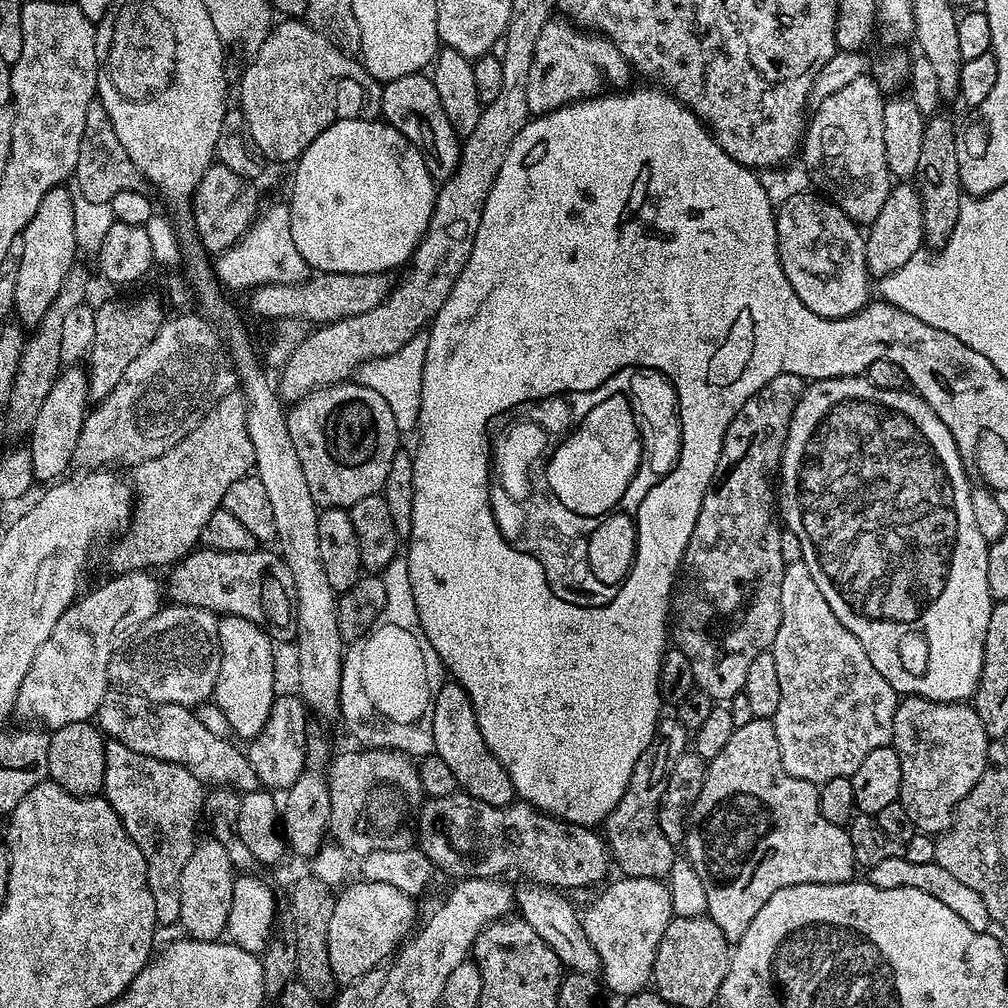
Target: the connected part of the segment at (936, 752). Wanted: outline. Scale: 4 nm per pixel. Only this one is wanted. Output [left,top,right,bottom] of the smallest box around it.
[890,696,990,834]

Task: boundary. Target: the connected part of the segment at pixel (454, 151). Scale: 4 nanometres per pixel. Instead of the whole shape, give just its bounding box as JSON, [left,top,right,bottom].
[380,75,462,182]

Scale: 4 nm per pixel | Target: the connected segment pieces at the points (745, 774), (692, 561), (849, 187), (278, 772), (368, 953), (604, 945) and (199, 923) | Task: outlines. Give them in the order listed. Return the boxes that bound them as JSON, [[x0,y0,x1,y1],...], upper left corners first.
[[682,718,858,942],[670,372,806,702],[802,75,894,226],[247,694,310,792],[327,878,416,984],[582,876,674,998],[178,838,234,940]]

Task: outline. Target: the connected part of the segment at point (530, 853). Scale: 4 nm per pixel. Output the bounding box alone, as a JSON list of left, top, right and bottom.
[418,791,610,890]

